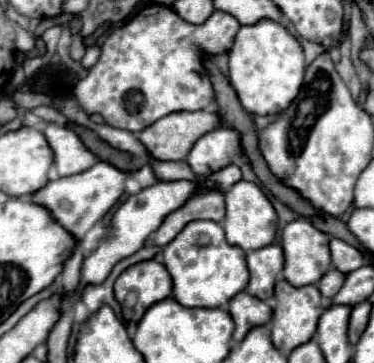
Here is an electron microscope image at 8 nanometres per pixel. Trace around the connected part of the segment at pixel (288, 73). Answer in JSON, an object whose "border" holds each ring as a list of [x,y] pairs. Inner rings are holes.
{"border":[[[263,20],[255,26],[241,26],[235,36],[233,48],[229,50],[229,82],[235,88],[241,106],[249,114],[267,116],[283,112],[291,104],[295,94],[299,94],[303,74],[303,50],[285,26],[273,20]]]}

